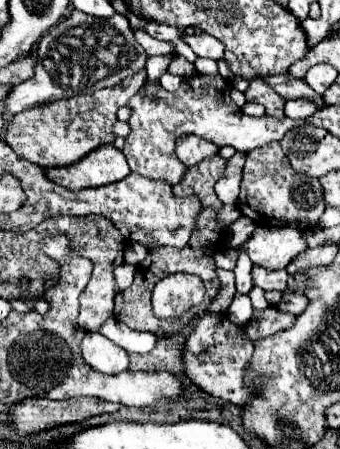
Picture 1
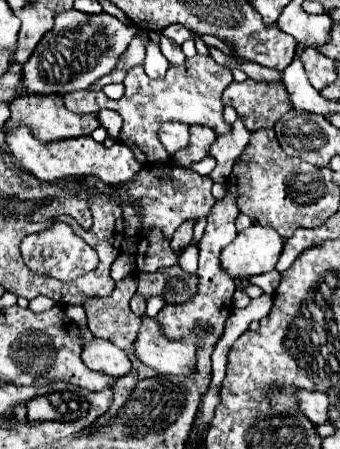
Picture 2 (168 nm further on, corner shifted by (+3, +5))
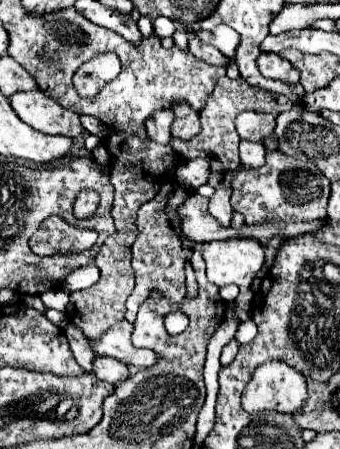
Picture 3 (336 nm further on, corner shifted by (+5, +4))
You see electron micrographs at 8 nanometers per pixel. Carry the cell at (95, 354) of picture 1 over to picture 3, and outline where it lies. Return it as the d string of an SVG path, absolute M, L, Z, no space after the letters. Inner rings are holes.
M96 358L92 372L96 374L98 380L104 380L114 386L128 378L128 366L124 362L114 360L114 358Z

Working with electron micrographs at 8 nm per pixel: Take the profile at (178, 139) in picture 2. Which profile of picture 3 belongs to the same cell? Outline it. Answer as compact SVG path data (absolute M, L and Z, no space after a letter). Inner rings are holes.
M158 110L158 112L154 112L144 122L148 138L152 138L158 144L170 144L170 136L172 136L170 134L170 122L172 120L174 120L174 116L170 114L170 110Z

